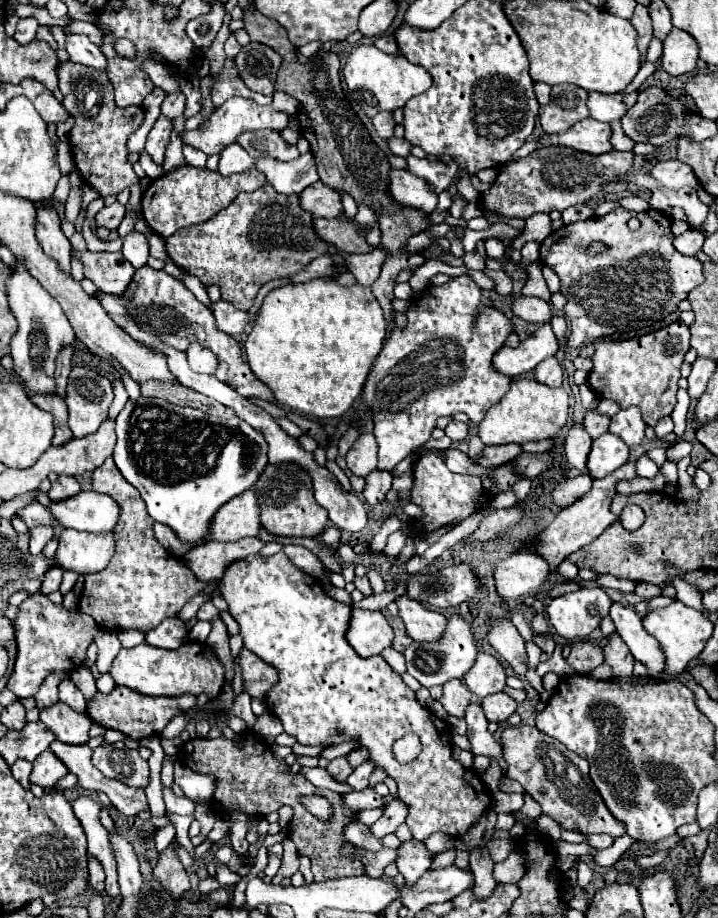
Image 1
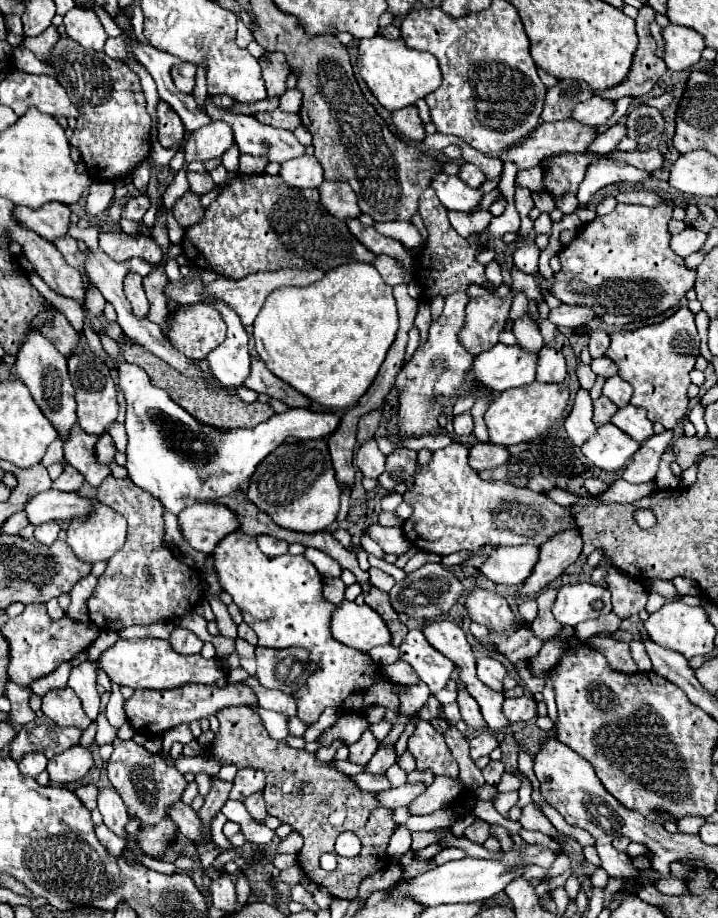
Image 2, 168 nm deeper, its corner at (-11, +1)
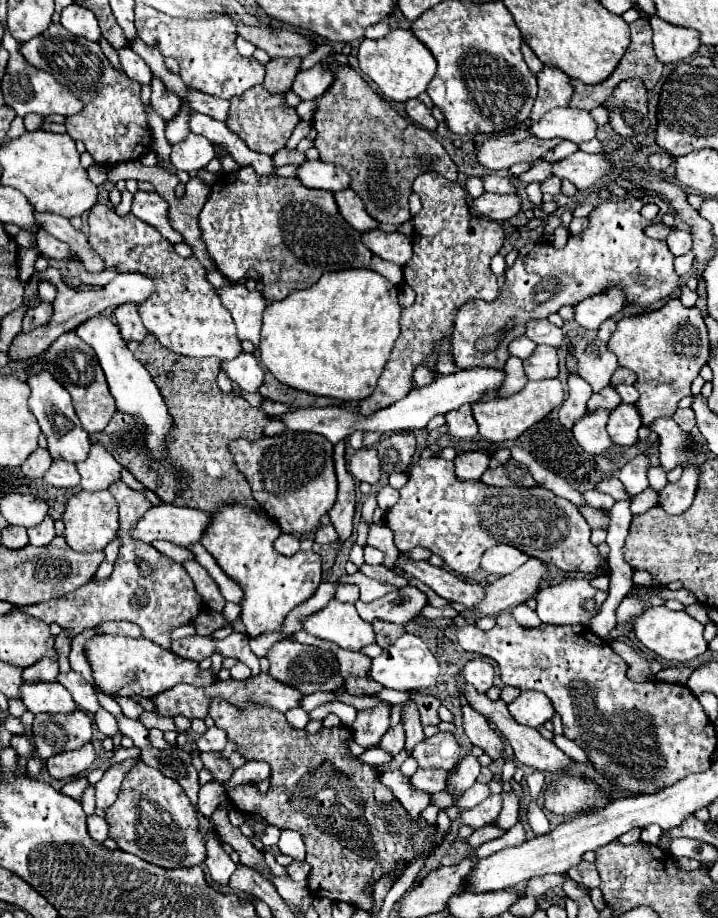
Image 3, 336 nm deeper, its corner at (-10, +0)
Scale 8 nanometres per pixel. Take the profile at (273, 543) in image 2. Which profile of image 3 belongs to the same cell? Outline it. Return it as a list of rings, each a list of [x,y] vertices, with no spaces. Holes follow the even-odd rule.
[[[282,534],[282,536],[276,538],[274,546],[278,548],[280,554],[292,556],[292,554],[296,554],[296,552],[300,550],[300,540],[298,540],[298,536],[294,536],[294,534]]]

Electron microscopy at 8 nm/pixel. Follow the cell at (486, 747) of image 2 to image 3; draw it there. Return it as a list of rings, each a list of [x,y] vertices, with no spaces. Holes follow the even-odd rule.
[[[470,754],[458,764],[458,768],[454,772],[450,772],[450,776],[448,776],[448,790],[464,792],[464,790],[472,788],[476,778],[478,778],[478,774],[480,774],[480,762]]]

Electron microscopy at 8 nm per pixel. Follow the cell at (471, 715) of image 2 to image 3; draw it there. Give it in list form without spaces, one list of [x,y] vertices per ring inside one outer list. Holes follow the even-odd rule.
[[[462,706],[462,714],[464,714],[464,732],[470,738],[470,742],[482,748],[484,754],[488,754],[492,760],[500,760],[504,744],[502,738],[492,730],[488,720],[472,706]]]

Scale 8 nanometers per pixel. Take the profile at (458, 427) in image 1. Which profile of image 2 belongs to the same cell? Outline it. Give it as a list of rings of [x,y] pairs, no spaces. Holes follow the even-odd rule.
[[[463,413],[459,417],[453,419],[453,427],[455,427],[455,435],[463,437],[463,435],[471,435],[473,433],[473,419],[471,413]]]

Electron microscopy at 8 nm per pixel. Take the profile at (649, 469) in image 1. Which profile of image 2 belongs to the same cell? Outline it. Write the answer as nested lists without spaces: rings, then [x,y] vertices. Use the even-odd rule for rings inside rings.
[[[665,429],[659,435],[653,435],[651,439],[647,439],[639,451],[633,455],[631,463],[625,467],[623,471],[623,479],[629,483],[645,483],[645,481],[655,481],[659,463],[661,463],[661,455],[667,451],[667,447],[673,441],[673,431]]]

